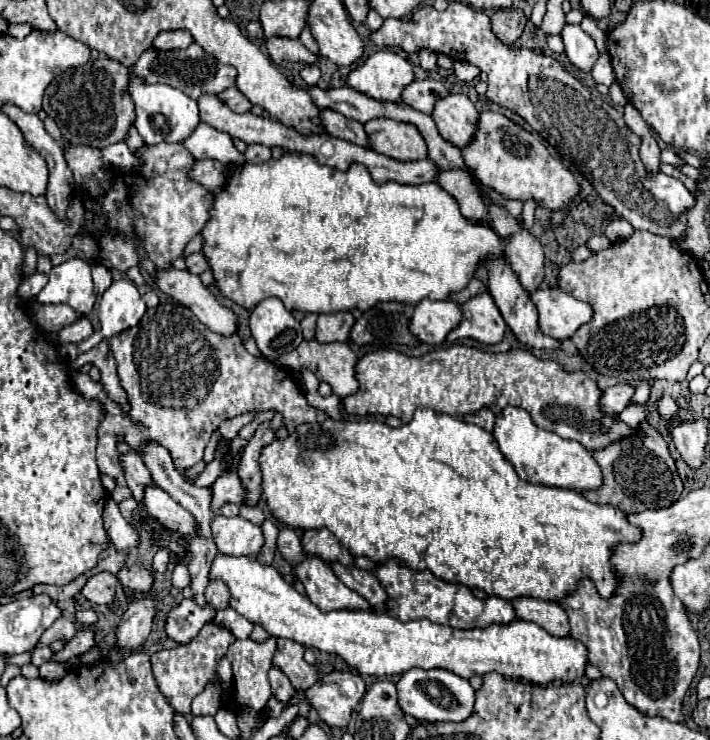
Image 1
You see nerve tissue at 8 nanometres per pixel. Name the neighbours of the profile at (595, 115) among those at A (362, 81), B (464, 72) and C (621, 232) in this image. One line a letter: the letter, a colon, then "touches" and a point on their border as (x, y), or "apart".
A: touches (395, 50)
B: touches (471, 64)
C: touches (625, 220)

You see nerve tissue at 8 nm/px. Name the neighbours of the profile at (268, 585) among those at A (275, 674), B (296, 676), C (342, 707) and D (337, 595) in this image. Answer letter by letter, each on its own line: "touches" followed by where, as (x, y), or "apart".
A: apart
B: touches (293, 640)
C: touches (359, 672)
D: touches (333, 610)

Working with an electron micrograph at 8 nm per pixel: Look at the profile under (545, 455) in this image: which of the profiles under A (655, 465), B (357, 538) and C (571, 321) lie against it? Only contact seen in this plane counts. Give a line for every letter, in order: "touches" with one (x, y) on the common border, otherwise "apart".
A: touches (600, 471)
B: touches (523, 478)
C: apart

